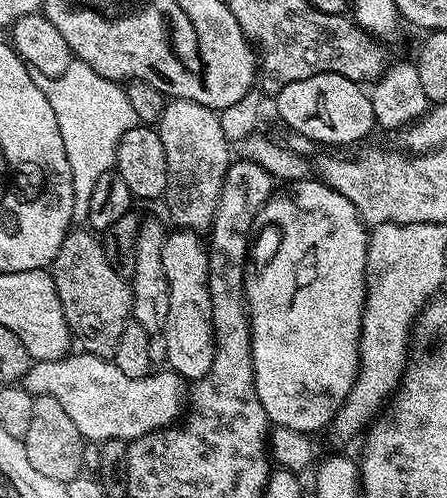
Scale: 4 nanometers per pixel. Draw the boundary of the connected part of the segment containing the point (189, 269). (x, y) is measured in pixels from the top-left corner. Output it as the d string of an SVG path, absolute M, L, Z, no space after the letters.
M173 231L163 243L163 271L169 284L169 310L167 311L168 368L186 382L198 381L213 370L213 320L211 319L211 291L207 287L206 246L196 232Z

